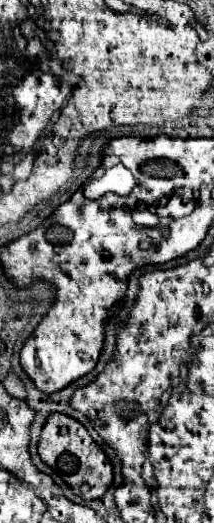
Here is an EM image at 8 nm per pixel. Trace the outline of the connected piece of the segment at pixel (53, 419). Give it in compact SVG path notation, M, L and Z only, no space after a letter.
M51 413L41 429L37 451L39 457L47 463L47 467L53 469L73 489L73 493L77 493L85 501L103 497L105 491L111 487L113 469L109 459L91 439L89 431L73 417L67 417L63 413Z

